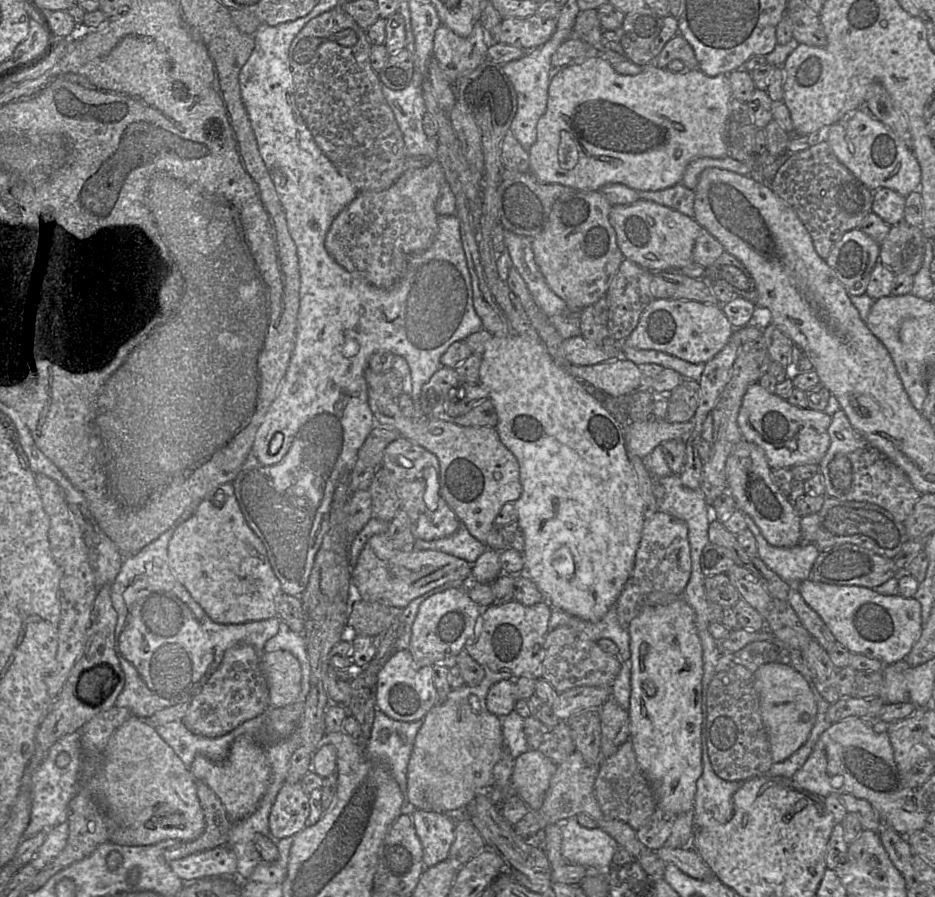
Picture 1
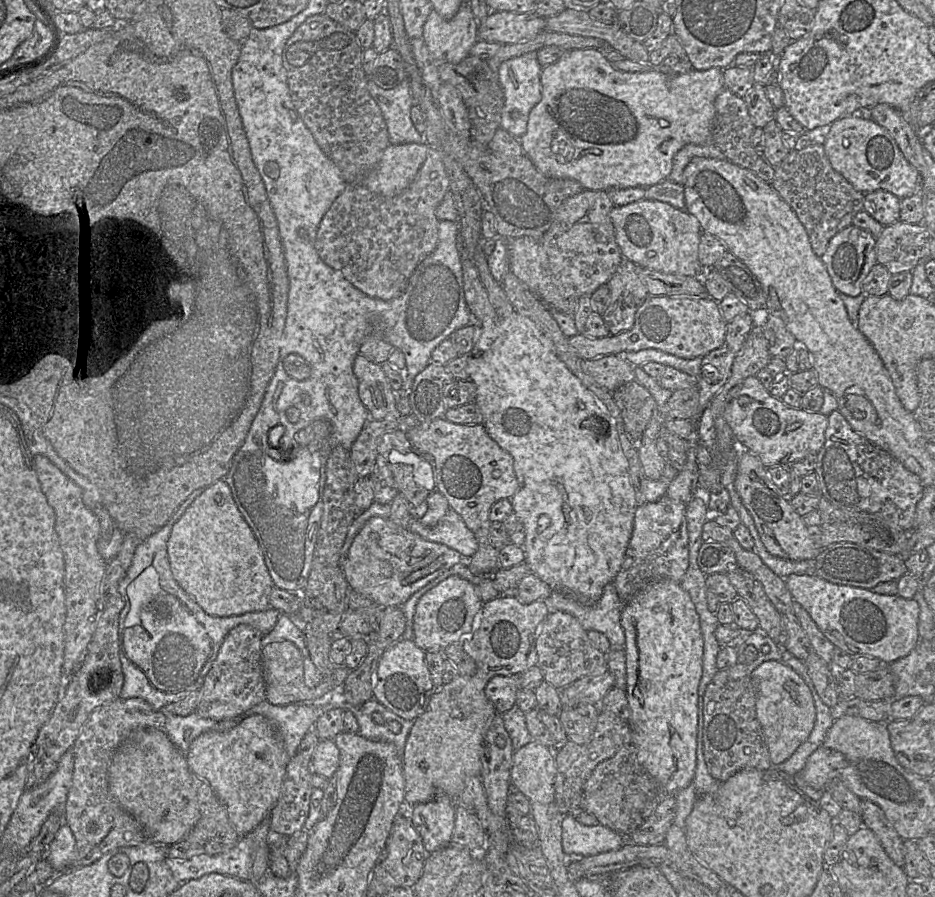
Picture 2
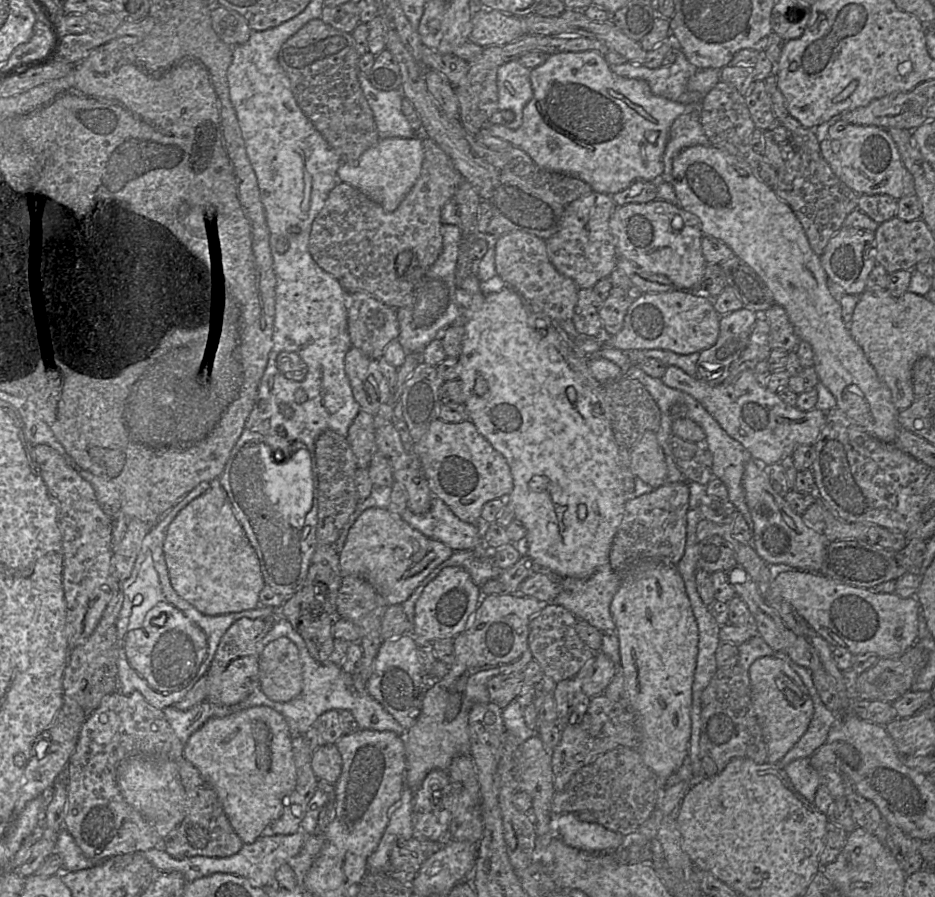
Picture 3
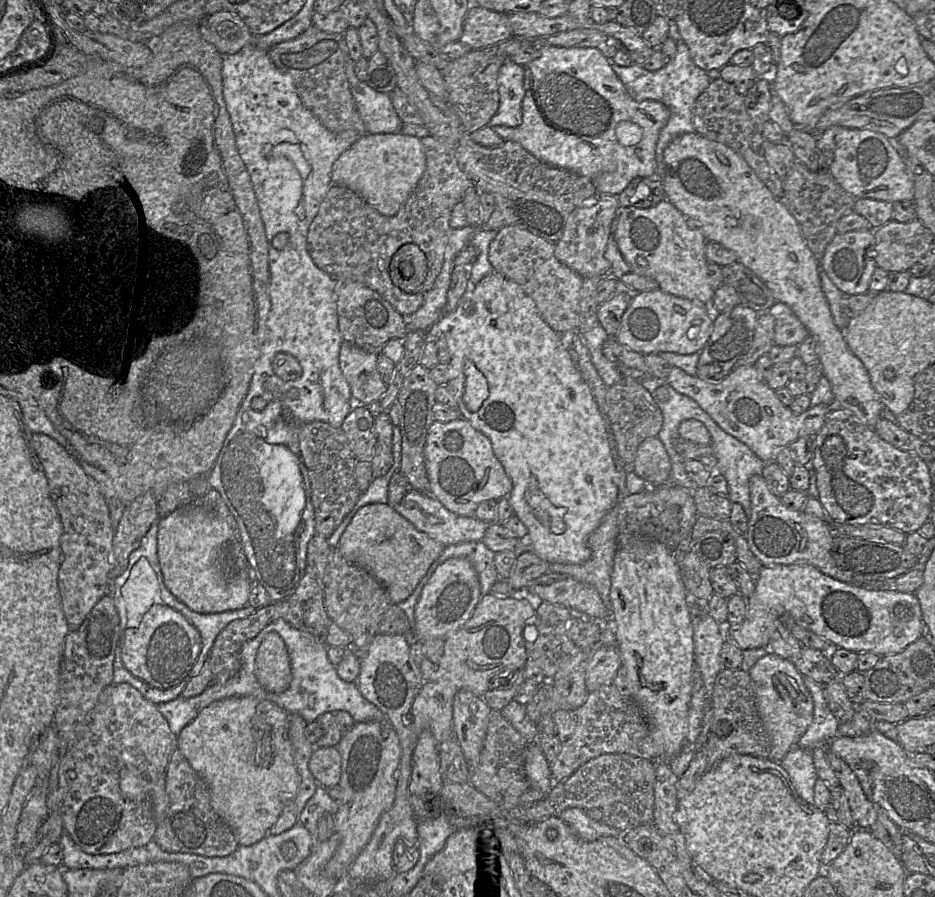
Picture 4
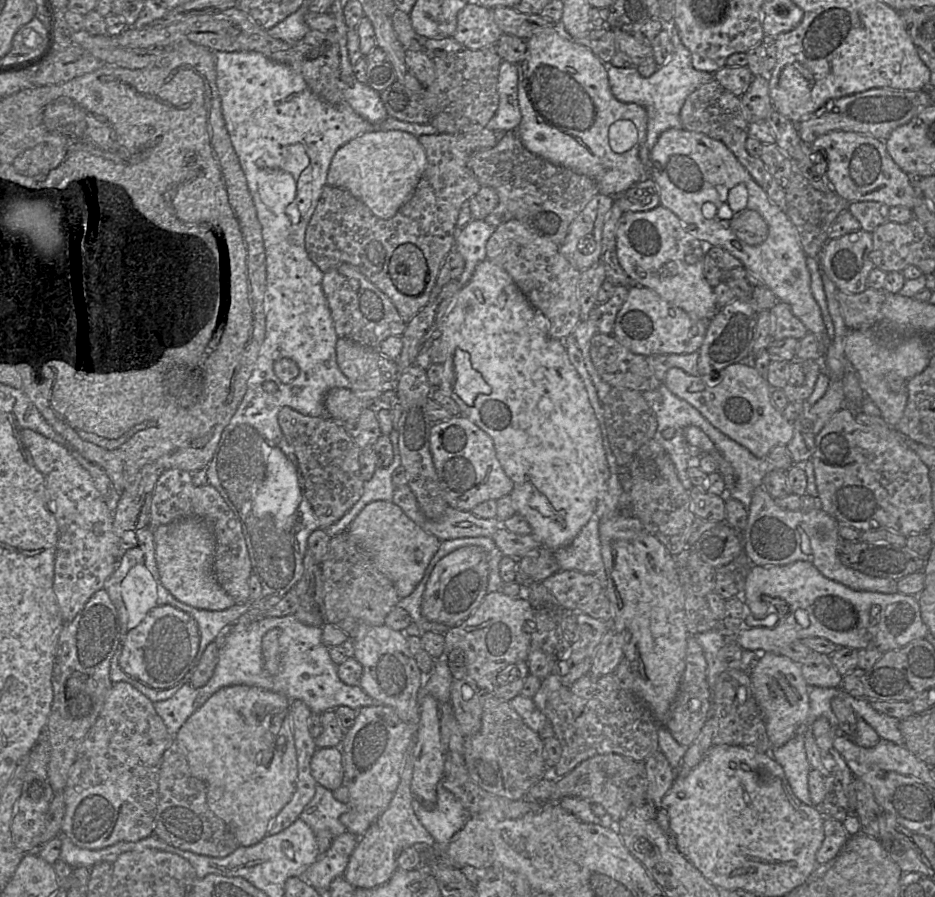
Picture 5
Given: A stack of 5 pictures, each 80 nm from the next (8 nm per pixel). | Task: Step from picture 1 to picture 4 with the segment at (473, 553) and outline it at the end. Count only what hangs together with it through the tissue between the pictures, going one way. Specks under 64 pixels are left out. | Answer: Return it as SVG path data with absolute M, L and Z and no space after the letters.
M409 489L394 508L417 530L426 533L429 537L442 543L444 546L482 540L489 526L489 523L475 516L465 517L457 515L448 510L431 494L423 494L414 489Z

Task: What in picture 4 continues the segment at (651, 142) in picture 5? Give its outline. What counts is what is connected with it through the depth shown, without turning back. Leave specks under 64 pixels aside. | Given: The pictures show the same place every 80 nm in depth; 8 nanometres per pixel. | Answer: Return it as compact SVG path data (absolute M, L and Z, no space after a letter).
M674 39L677 52L674 59L656 71L647 71L641 65L631 64L627 67L612 63L612 70L622 81L630 96L636 101L653 100L663 103L670 111L667 124L662 128L656 146L656 171L648 177L651 180L662 180L664 177L663 152L677 136L695 132L692 116L698 96L718 77L717 72L707 72L697 67L690 55L687 45L681 39Z

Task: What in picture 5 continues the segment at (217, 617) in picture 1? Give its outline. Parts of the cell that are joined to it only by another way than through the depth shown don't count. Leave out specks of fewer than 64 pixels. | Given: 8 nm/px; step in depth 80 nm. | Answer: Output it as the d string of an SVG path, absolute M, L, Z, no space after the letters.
M188 517L160 525L154 530L154 545L161 583L177 600L203 610L224 610L235 604L214 576L216 542L208 522Z

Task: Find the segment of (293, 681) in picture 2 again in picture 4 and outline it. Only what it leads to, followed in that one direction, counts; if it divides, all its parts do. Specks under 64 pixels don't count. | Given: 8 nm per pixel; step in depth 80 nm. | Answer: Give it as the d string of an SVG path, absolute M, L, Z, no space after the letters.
M269 632L262 640L255 673L260 685L269 692L283 693L289 688L292 679L289 654L277 632Z

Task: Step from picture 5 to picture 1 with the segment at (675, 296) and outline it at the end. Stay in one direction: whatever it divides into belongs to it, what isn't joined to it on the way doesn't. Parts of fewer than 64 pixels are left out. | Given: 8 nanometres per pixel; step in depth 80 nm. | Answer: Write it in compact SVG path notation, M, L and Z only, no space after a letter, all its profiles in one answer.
M639 199L628 205L614 205L609 221L624 258L649 271L680 270L695 264L692 253L701 226L685 214L653 201Z

